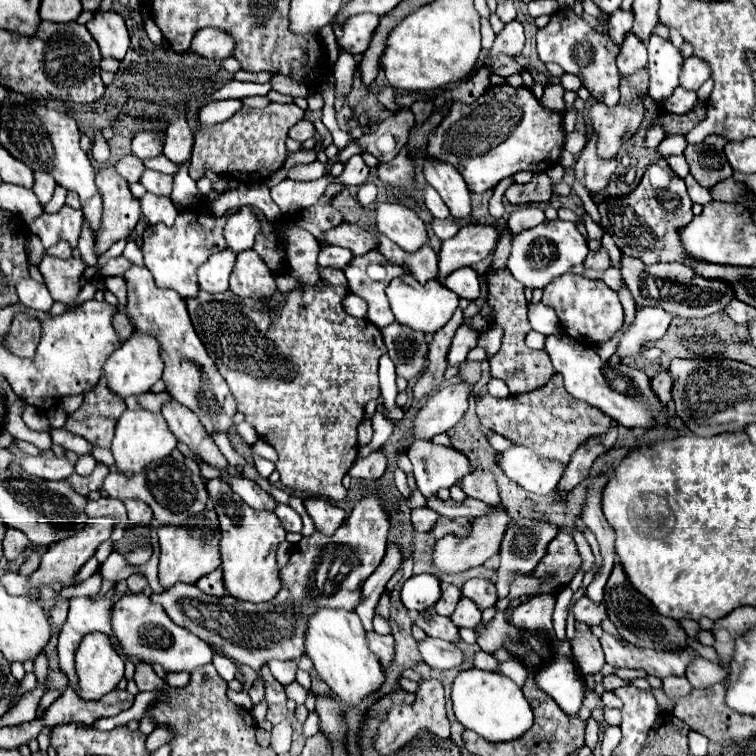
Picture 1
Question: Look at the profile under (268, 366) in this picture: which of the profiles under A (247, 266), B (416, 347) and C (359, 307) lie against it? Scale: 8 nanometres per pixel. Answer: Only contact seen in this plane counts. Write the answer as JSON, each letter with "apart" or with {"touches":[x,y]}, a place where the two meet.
{"A":{"touches":[250,296]},"B":{"touches":[383,340]},"C":{"touches":[347,311]}}

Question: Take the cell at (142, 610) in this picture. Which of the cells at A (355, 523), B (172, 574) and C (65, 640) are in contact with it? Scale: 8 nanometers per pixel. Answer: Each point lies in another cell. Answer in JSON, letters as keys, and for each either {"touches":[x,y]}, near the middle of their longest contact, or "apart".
{"A":{"touches":[180,625]},"B":"apart","C":{"touches":[111,617]}}

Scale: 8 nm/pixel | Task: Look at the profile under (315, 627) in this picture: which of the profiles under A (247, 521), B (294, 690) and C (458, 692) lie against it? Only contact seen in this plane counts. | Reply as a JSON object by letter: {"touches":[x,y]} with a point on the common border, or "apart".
{"A":"apart","B":"apart","C":"apart"}

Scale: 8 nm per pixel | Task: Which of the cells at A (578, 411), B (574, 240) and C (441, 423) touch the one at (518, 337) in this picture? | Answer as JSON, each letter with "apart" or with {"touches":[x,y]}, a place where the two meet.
{"A":{"touches":[533,389]},"B":{"touches":[515,277]},"C":"apart"}

